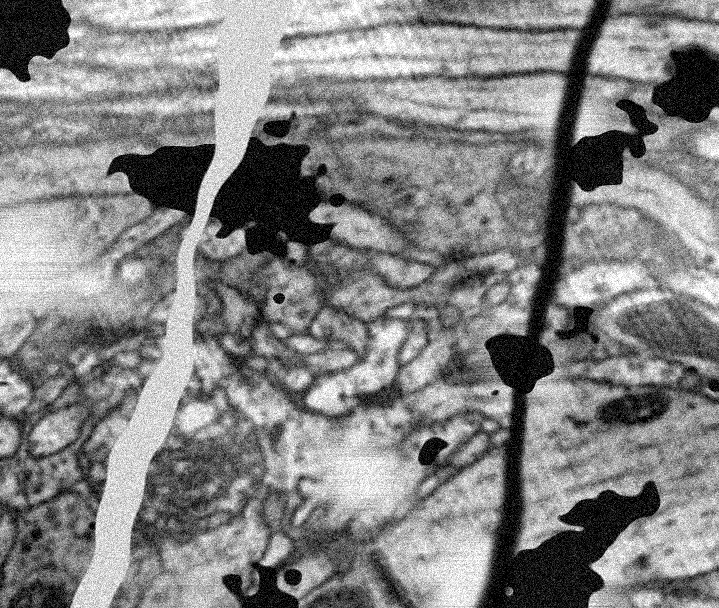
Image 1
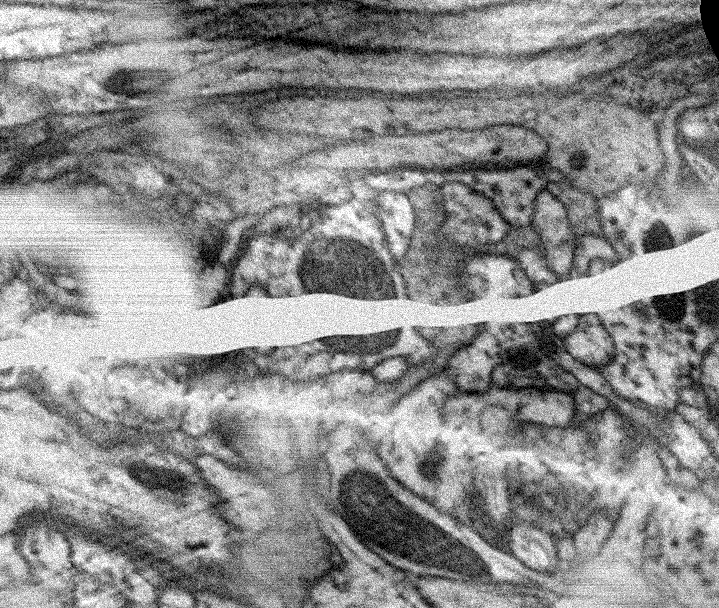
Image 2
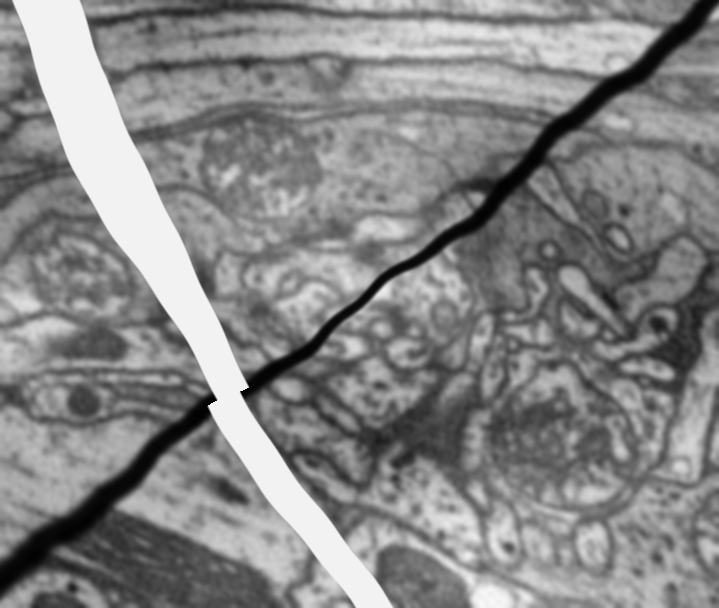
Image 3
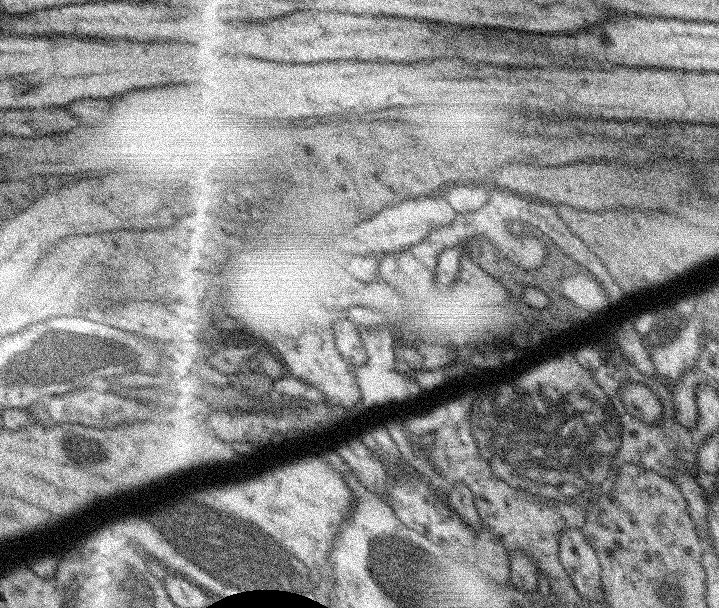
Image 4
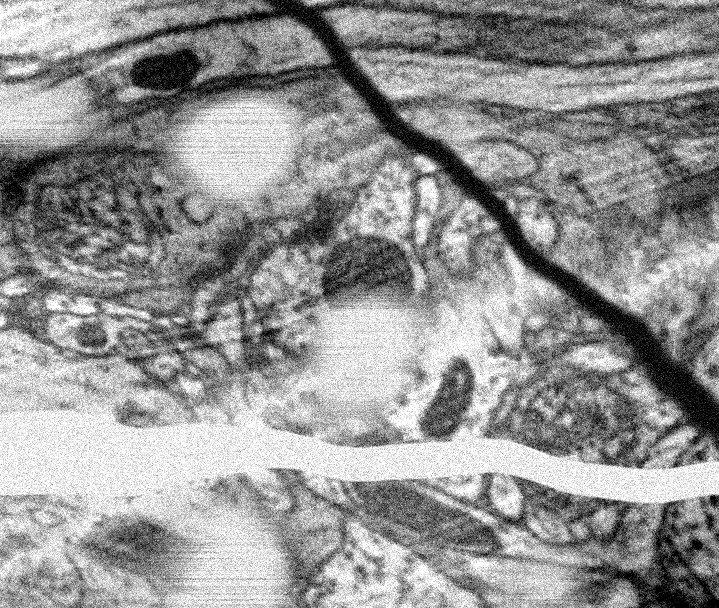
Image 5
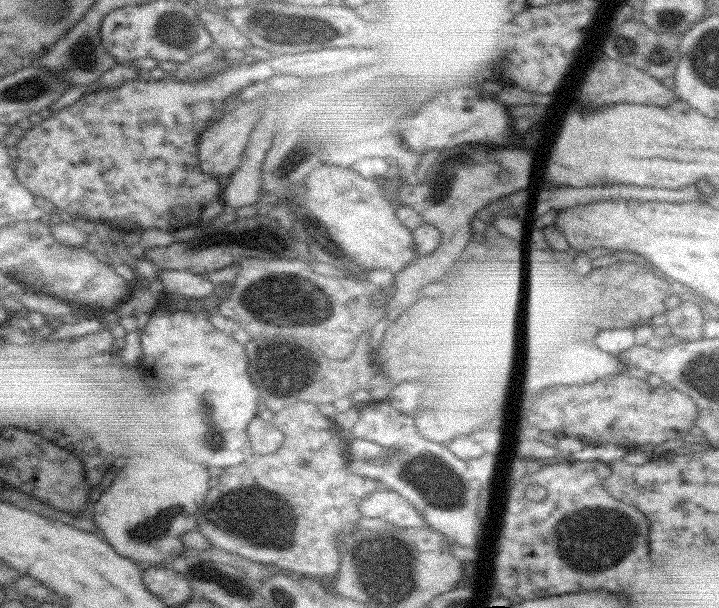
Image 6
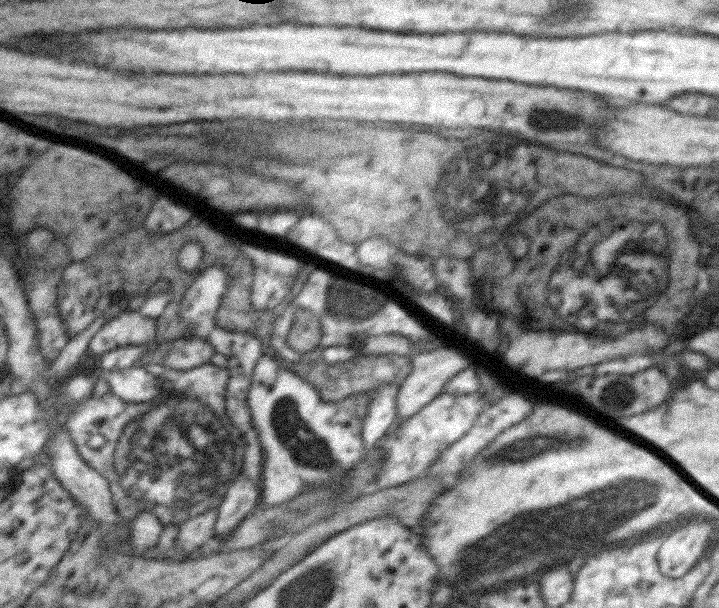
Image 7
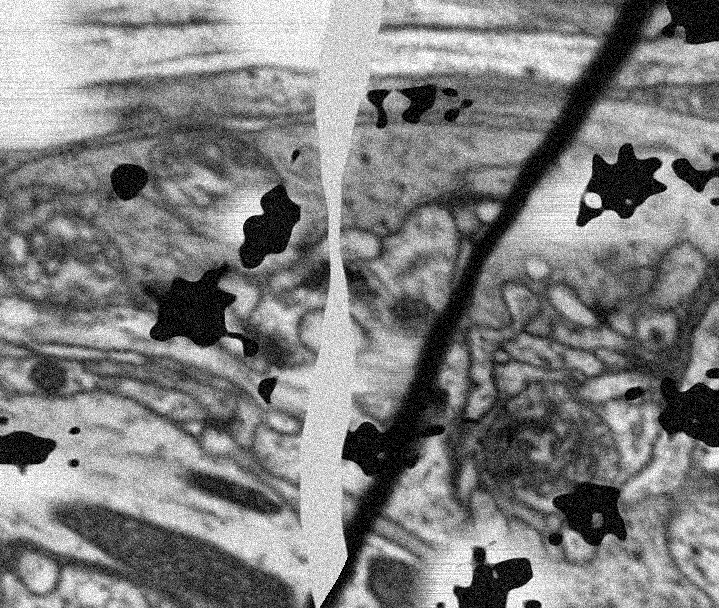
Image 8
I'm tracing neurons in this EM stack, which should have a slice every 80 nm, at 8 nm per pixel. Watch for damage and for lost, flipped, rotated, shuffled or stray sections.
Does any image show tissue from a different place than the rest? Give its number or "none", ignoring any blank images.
6

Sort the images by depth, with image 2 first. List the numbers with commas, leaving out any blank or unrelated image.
2, 5, 7, 8, 3, 4, 1

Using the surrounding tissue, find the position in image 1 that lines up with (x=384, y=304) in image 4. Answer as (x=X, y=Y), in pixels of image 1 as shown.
(x=376, y=303)

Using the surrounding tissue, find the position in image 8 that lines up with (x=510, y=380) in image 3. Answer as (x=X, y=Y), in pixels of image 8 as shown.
(x=497, y=391)

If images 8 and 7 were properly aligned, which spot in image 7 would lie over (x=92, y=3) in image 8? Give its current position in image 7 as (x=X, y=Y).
(x=603, y=8)

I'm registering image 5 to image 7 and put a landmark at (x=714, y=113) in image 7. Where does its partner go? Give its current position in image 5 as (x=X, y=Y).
(x=6, y=75)

